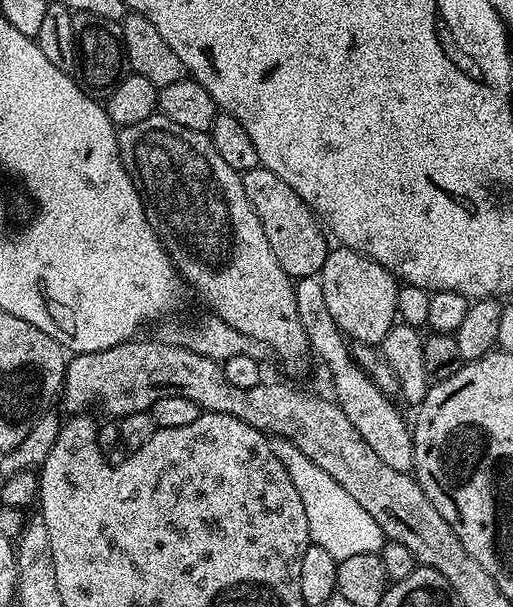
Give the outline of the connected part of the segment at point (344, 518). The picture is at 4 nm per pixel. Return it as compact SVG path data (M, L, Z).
M281 437L271 438L270 448L272 453L276 453L276 457L280 457L284 469L288 469L292 479L298 479L297 487L302 487L302 491L306 491L306 487L318 487L318 491L314 491L314 499L306 499L304 504L304 507L310 507L310 503L314 503L314 507L310 507L308 518L308 529L314 527L314 534L310 536L314 545L374 543L374 535L370 535L370 531L374 531L374 527L370 527L370 519L362 515L362 509L360 505L356 505L355 499L348 497L348 493L344 493L344 489L340 489L340 485L332 481L332 477L328 477L328 473L324 473L320 465L316 465L316 461L308 461L308 457L304 457L304 453L300 453L300 449L292 441Z

